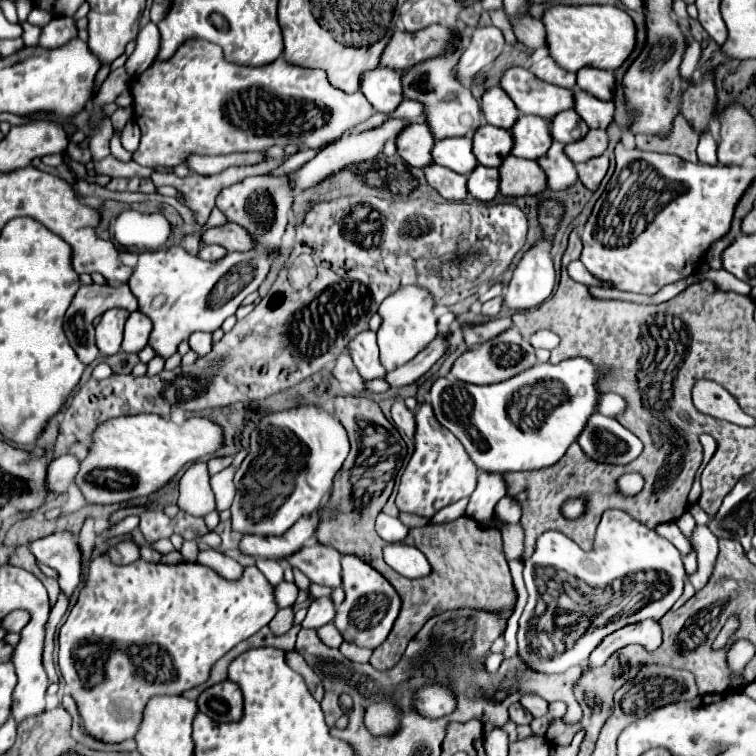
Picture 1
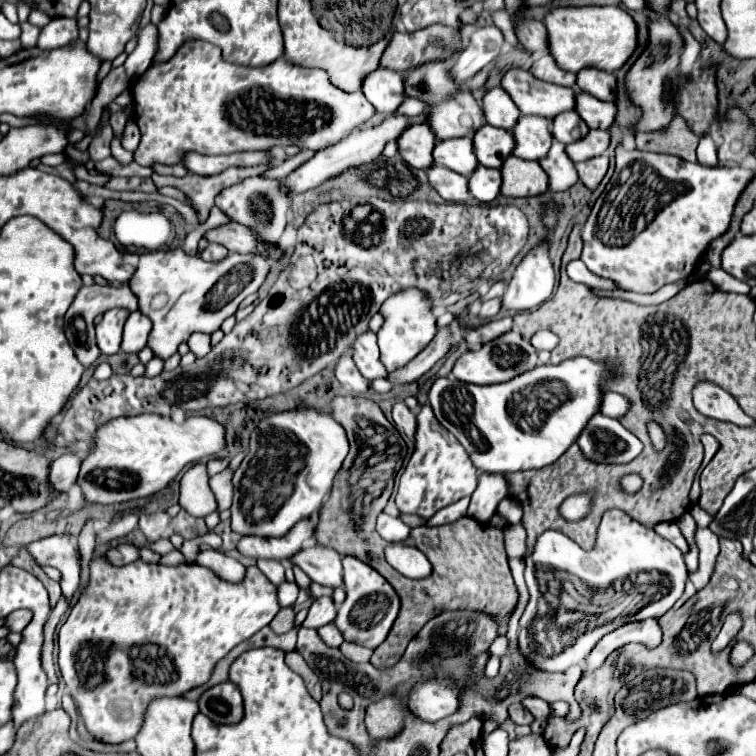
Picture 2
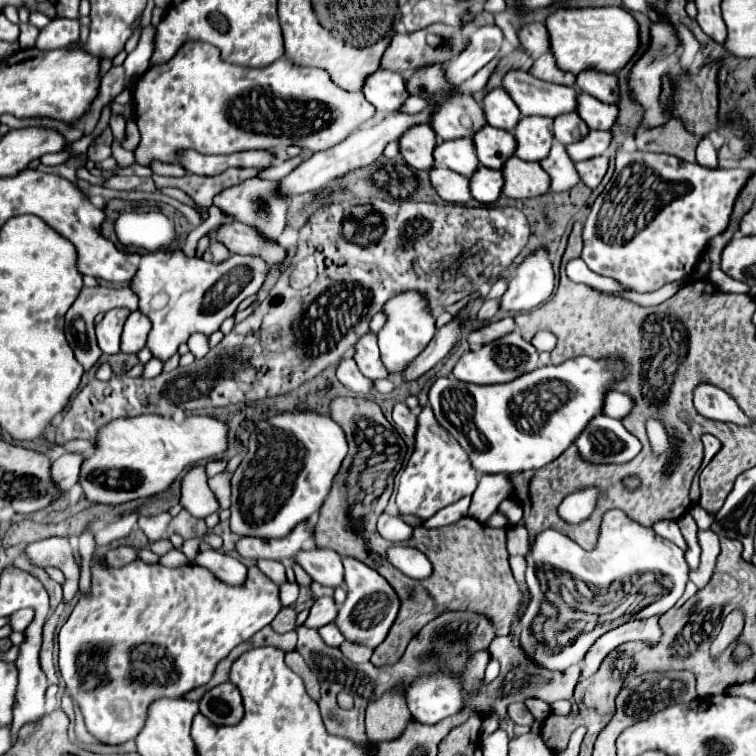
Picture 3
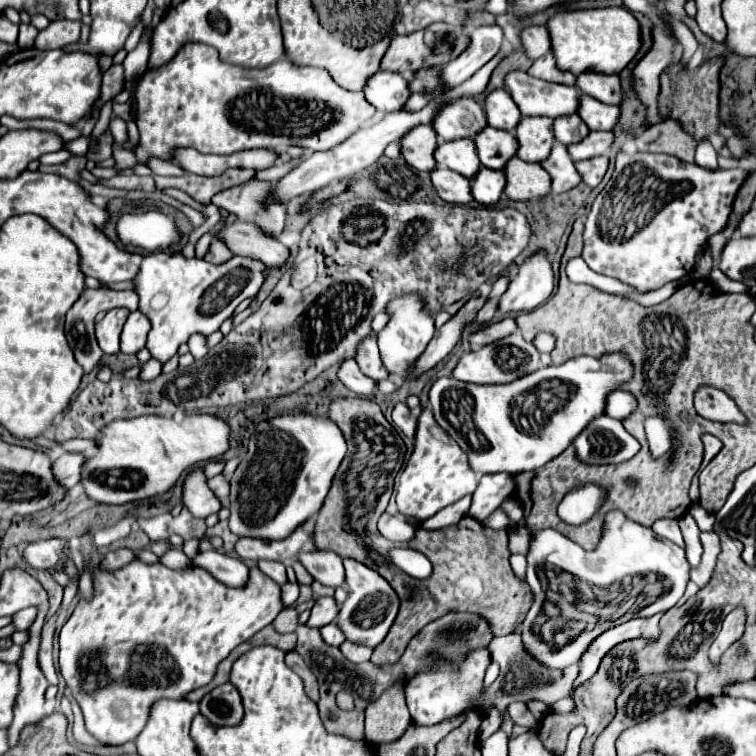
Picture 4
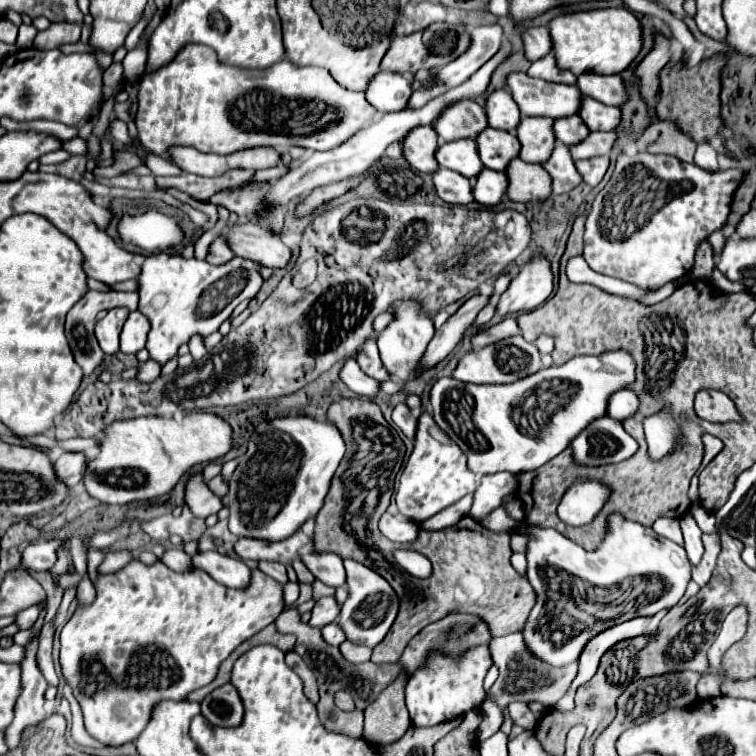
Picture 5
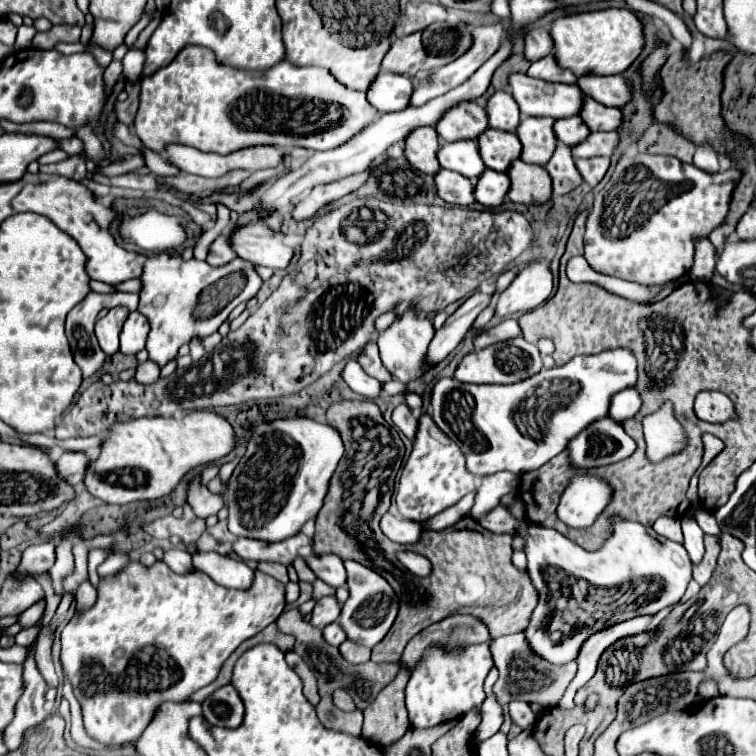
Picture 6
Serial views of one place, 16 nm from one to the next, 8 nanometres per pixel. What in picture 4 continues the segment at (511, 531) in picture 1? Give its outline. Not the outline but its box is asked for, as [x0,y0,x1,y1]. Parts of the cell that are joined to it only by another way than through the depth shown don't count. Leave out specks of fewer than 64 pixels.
[510,524,528,554]

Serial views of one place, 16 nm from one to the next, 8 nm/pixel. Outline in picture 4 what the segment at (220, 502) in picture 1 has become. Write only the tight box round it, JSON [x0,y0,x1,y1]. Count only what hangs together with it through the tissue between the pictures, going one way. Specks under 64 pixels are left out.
[208,474,228,508]

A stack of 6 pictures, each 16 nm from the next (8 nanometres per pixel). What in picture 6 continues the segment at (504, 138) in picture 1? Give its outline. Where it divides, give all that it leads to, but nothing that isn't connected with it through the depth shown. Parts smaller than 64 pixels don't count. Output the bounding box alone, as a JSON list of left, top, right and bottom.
[478,128,522,172]

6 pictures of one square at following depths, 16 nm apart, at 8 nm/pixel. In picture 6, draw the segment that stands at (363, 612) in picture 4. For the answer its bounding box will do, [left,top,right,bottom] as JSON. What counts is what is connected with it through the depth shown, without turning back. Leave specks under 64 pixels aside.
[338,560,398,648]

